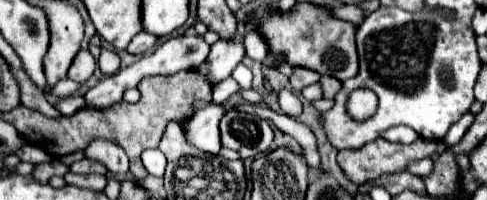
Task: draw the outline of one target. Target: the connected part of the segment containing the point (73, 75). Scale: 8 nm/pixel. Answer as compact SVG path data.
M81 50L81 52L75 56L75 60L73 60L71 68L69 68L69 78L75 80L75 82L85 82L87 78L93 76L95 68L97 68L97 62L95 62L95 58L89 54L89 50Z

